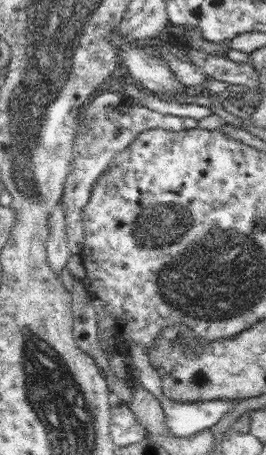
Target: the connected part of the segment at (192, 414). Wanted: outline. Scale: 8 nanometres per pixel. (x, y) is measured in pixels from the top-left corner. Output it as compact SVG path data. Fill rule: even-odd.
M132 346L126 354L128 354L128 368L130 368L132 376L136 376L140 380L142 388L148 390L160 402L160 406L164 408L164 414L166 414L166 434L168 436L174 436L174 438L192 438L192 436L198 436L204 430L214 428L222 420L222 416L226 416L228 412L232 412L236 408L236 404L242 402L242 400L228 400L228 398L226 400L218 398L218 400L208 400L208 402L186 402L186 404L184 402L174 402L174 400L170 400L162 392L162 378L158 374L158 370L150 364L150 358L148 358L146 350L142 346Z

